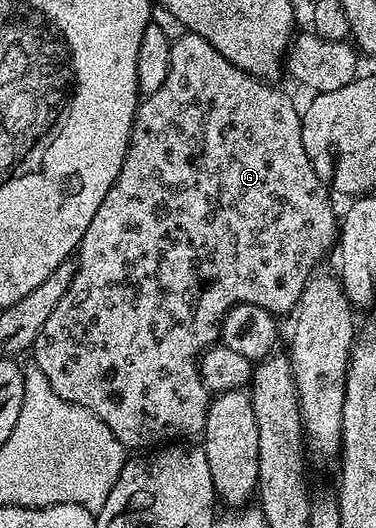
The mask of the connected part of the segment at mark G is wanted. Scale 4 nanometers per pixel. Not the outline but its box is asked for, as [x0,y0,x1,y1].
[30,31,338,451]

